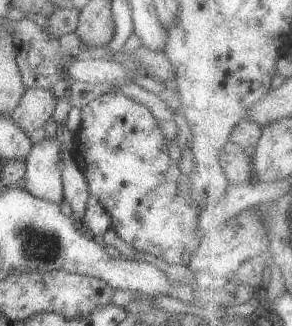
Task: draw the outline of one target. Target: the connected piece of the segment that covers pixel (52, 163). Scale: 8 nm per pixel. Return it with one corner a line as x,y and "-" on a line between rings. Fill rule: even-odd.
42,139
33,143
30,153
26,156
26,173
24,173
24,188
26,191
50,203
64,201
62,179
62,151
58,140

